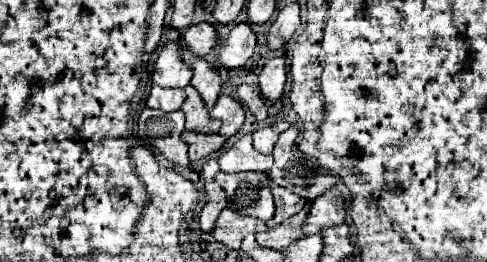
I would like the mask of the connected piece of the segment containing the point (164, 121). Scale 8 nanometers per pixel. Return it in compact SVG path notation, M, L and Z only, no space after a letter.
M145 108L137 122L137 136L163 154L175 166L187 166L187 148L181 140L181 132L185 124L185 116L181 110L177 112L163 112Z

